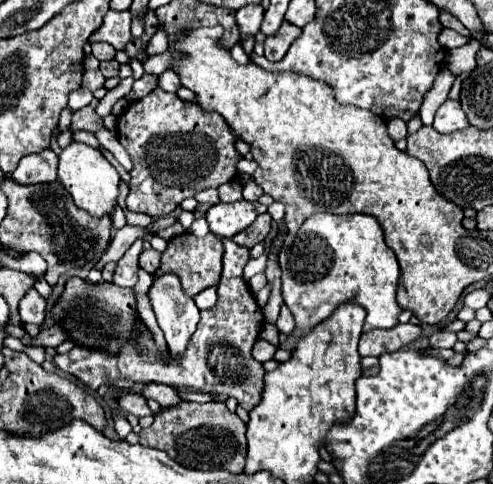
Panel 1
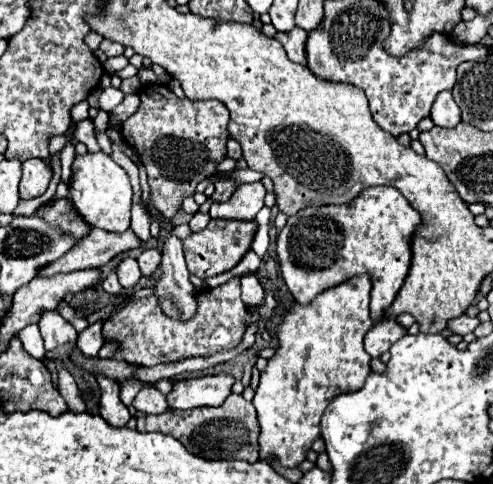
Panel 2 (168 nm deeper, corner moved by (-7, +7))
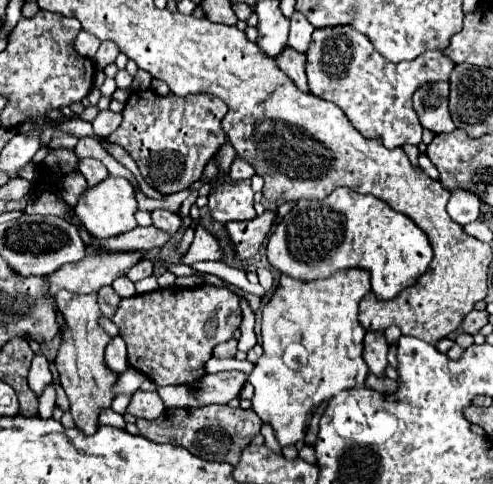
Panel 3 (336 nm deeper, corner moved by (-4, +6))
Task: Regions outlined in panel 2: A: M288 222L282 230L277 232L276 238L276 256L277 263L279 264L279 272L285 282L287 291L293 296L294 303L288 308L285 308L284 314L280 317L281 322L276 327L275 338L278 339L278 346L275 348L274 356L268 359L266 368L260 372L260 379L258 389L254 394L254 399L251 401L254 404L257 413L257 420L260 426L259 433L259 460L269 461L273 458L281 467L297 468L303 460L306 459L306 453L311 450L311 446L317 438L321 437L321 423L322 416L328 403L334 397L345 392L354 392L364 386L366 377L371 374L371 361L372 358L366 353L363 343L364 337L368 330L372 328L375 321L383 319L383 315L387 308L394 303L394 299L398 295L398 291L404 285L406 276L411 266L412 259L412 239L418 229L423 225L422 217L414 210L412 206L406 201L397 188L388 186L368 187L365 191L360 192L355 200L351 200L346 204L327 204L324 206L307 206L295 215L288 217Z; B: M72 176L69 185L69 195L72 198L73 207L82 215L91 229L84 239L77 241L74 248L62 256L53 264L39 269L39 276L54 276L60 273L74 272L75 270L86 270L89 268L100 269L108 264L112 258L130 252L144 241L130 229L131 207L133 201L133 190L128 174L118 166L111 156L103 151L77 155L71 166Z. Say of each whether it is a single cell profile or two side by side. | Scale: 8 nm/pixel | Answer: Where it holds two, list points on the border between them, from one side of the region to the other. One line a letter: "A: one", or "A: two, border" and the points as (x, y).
A: two, border (294, 301), (307, 304), (327, 288), (366, 272), (372, 284), (368, 308), (374, 321)
B: two, border (91, 228), (98, 227), (107, 231), (124, 231), (129, 229)

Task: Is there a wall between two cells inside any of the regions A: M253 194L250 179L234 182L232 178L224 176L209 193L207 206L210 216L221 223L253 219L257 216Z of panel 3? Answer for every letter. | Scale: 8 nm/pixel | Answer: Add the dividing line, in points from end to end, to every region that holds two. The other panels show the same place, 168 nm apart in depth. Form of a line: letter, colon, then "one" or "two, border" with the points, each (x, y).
A: one

